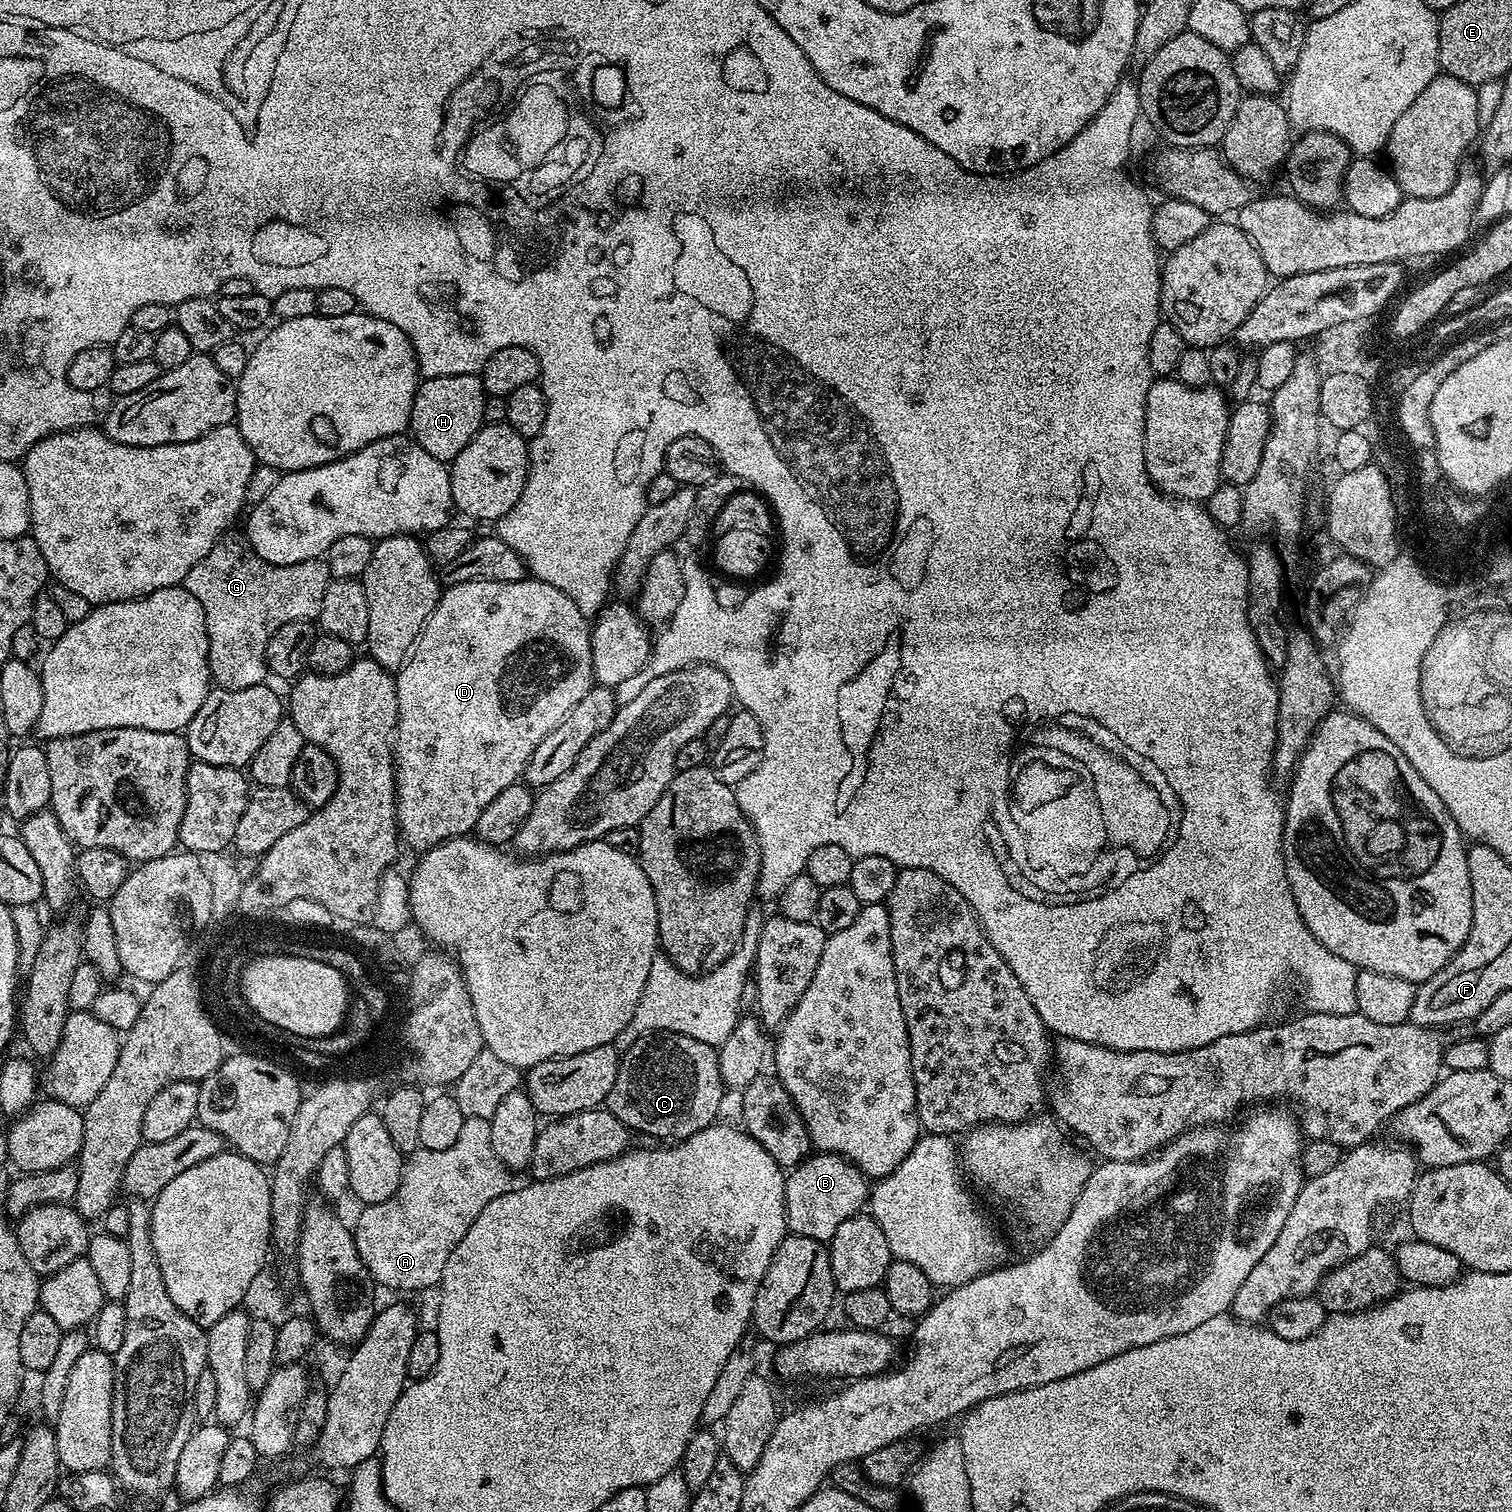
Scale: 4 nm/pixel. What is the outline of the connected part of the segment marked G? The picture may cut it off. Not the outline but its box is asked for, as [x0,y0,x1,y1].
[183,531,332,690]

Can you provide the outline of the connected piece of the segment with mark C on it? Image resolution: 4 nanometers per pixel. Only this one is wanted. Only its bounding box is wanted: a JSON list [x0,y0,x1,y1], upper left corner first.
[606,1031,726,1142]

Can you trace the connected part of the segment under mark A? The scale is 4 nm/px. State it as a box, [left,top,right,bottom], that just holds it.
[354,1117,514,1289]

